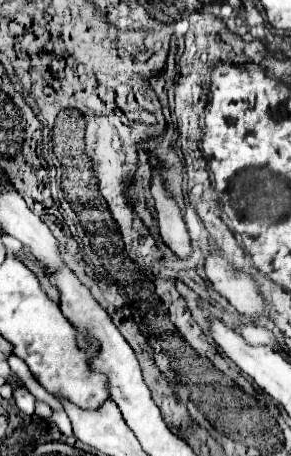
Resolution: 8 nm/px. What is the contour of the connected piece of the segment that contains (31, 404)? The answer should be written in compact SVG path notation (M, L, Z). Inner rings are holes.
M19 387L13 391L16 405L26 415L34 415L36 399L26 387Z

